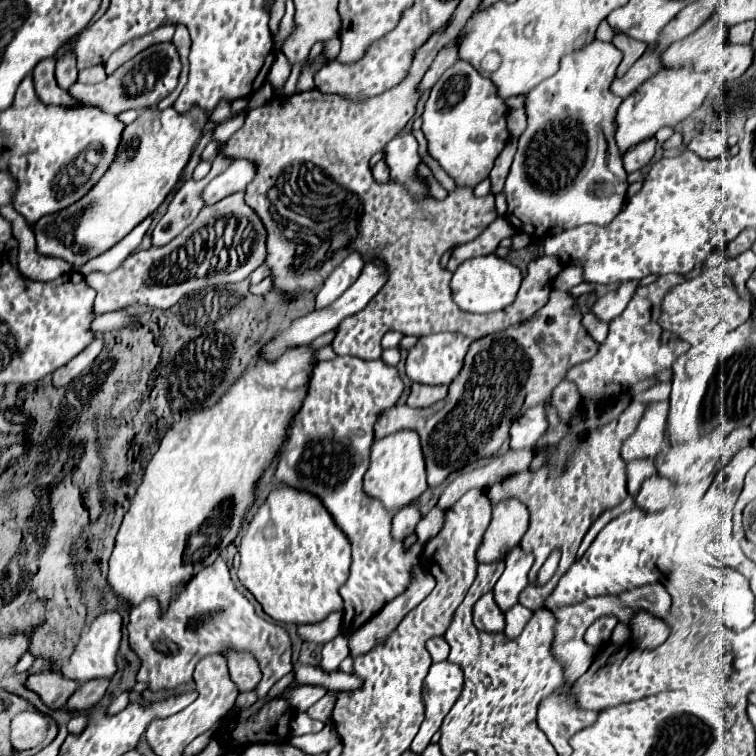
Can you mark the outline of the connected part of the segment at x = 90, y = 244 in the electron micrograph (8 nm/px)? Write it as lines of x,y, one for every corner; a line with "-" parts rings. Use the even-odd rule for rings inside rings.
198,105
186,113
178,113
174,107
164,111
152,107
146,109
124,129
120,153
112,163
112,169
108,169
96,187
76,201
76,205
70,205
60,213
44,215
34,223
36,251
46,257
60,257
72,265
82,265
114,247
138,223
152,215
178,183
206,123
208,113

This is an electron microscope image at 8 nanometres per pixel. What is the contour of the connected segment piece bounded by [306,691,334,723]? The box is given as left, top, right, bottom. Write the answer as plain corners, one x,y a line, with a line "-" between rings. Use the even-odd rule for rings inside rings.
328,691
318,703
314,703
306,713
312,717
312,719
318,719
322,723
330,723
330,715
332,715
332,697
334,697
334,691

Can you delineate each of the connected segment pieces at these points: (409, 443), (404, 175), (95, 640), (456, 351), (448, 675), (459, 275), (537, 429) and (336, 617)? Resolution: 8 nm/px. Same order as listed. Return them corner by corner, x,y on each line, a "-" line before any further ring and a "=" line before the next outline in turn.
402,429
388,437
376,439
372,443
370,467
364,475
364,491
370,497
380,499
388,511
398,511
416,497
420,497
428,489
426,469
424,469
424,453
420,445
420,435
414,429
=
402,133
396,135
388,145
386,145
386,163
390,165
390,175
394,181
400,181
412,195
422,197
426,189
414,181
416,165
420,163
418,157
418,143
412,133
=
104,613
94,619
94,623
88,627
86,633
82,633
74,653
70,659
60,667
60,673
66,679
72,679
76,683
88,683
92,679
110,679
116,673
116,653
120,645
120,625
122,619
118,613
=
460,333
424,335
408,351
406,375
414,383
450,385
460,371
470,343
472,339
=
450,661
434,663
426,675
424,683
424,703
426,703
426,719
412,741
410,749
418,755
428,747
432,741
432,735
442,727
444,717
456,703
464,683
464,673
460,665
=
490,253
484,257
466,259
454,271
450,287
452,287
452,297
460,309
470,311
470,313
492,313
492,311
504,309
506,305
510,305
516,299
520,281
522,281
522,273
518,267
514,267
506,259
=
544,403
528,409
520,419
512,423
510,429
510,449
534,449
536,441
546,433
=
342,611
330,613
324,621
312,623
312,625
300,625
298,633
304,641
314,643
328,643
342,631

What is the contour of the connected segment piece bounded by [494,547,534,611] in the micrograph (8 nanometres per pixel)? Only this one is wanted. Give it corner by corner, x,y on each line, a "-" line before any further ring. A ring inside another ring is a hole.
514,547
506,557
506,569
494,587
496,603
502,611
508,611
518,603
520,591
528,585
528,571
534,563
534,557
524,553
520,547

